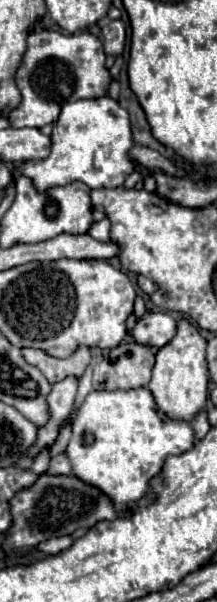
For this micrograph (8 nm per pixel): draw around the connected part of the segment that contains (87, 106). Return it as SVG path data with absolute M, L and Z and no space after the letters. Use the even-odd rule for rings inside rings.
M110 96L98 100L76 100L64 104L50 134L50 154L44 160L30 160L18 166L18 174L32 180L38 192L70 182L84 182L90 188L118 188L134 170L128 152L134 146L128 112Z

